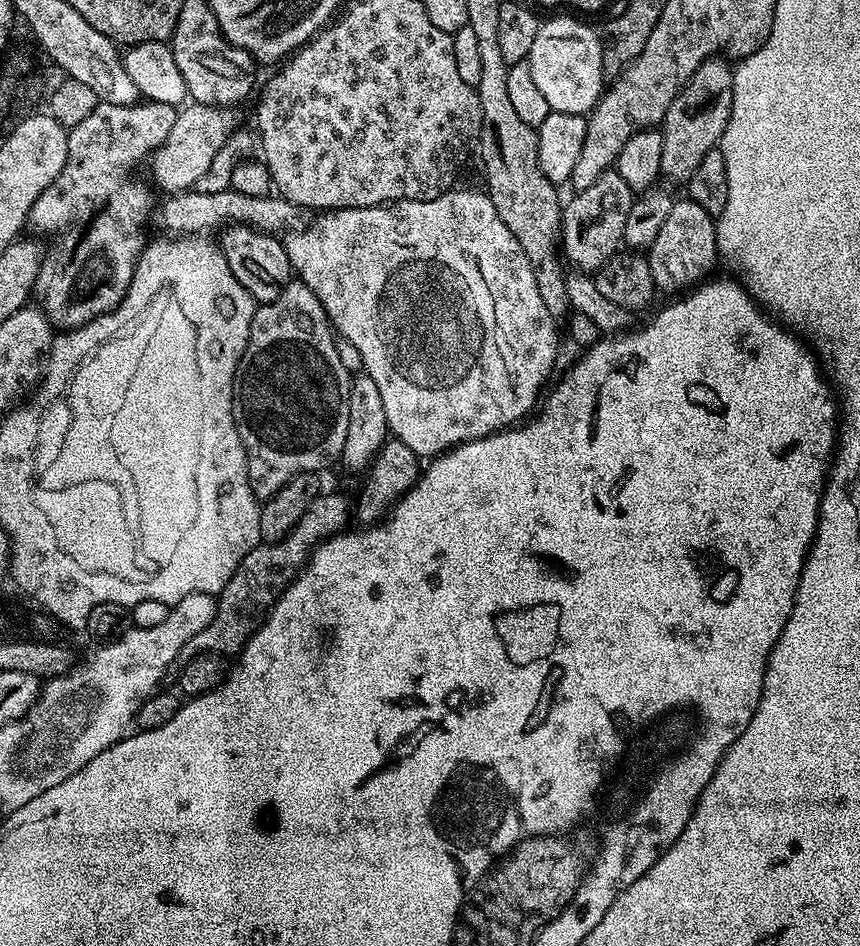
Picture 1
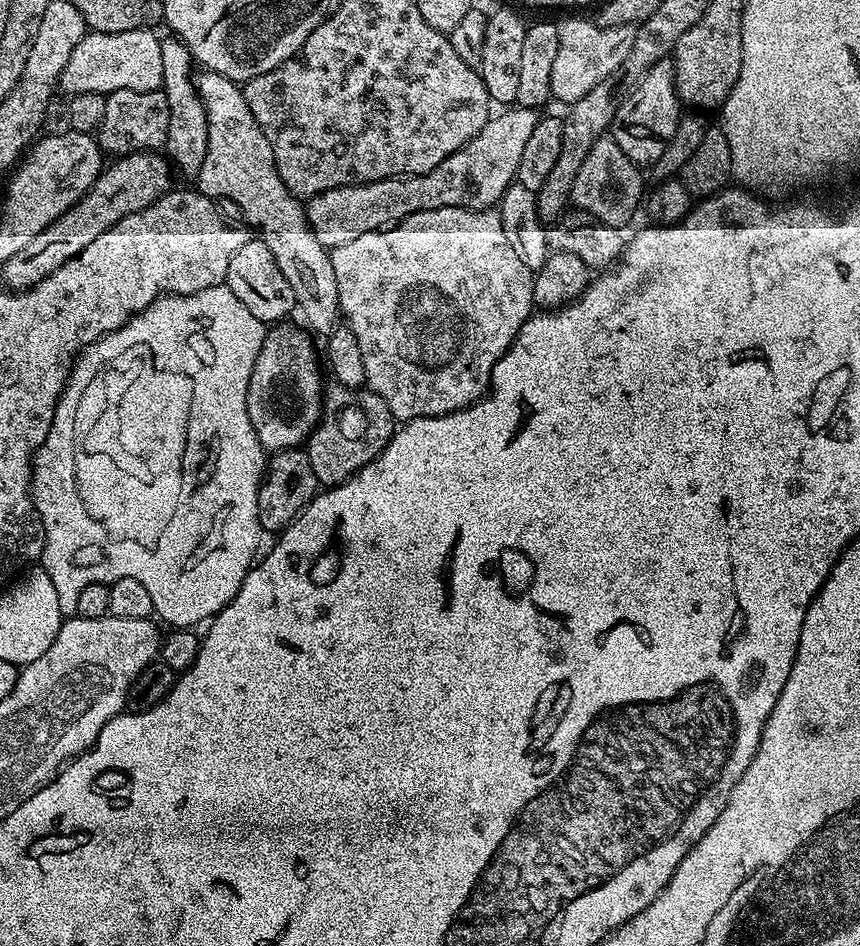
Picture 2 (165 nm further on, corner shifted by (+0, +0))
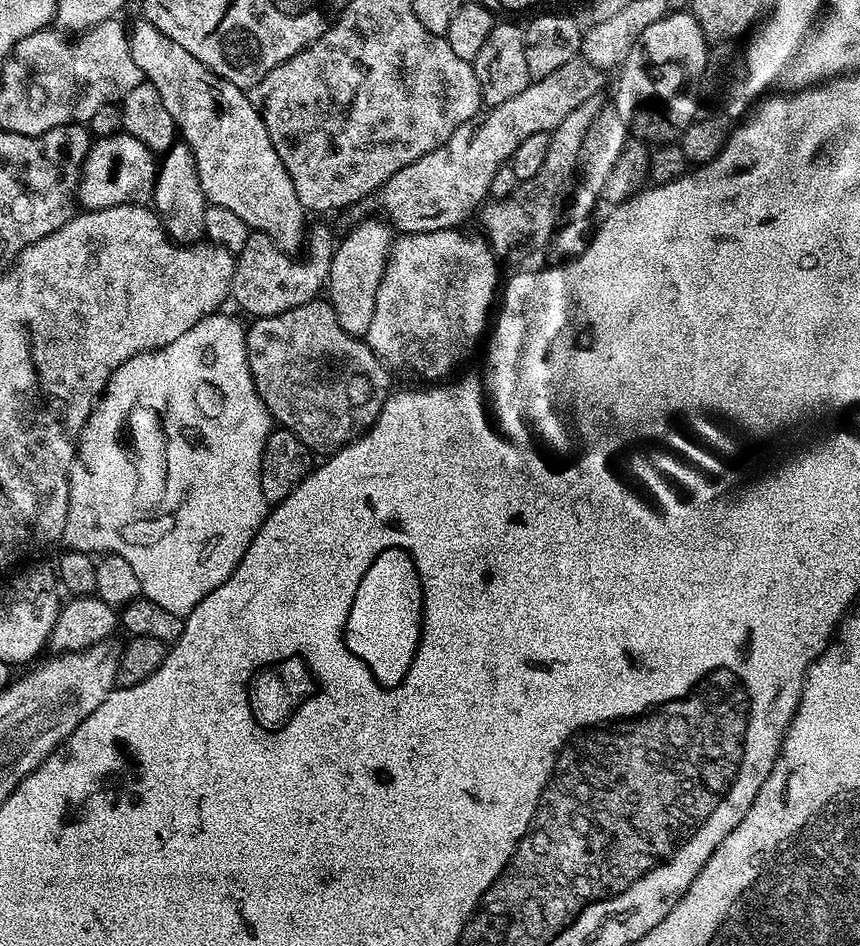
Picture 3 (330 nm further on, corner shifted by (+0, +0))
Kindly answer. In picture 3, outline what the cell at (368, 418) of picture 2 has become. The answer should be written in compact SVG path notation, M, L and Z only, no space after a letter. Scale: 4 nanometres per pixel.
M317 298L277 316L261 316L247 325L246 354L254 386L269 416L279 427L290 430L314 454L331 454L352 443L371 428L390 395L389 369L370 350L367 339L346 334L334 318L327 299Z

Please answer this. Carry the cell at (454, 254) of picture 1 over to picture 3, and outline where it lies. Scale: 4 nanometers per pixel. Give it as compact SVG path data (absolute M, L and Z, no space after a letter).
M447 228L446 230L434 230L433 232L410 232L400 234L393 239L392 249L388 255L386 262L386 270L382 274L382 282L378 286L378 296L374 302L374 318L370 321L370 330L367 334L367 342L370 350L374 350L374 354L384 364L385 368L396 372L400 376L405 376L408 382L444 382L453 375L452 371L459 366L463 360L468 360L472 356L472 351L476 347L481 347L482 341L485 339L486 333L490 328L490 317L494 312L494 305L498 300L498 289L502 284L502 275L500 276L500 268L498 257L489 246L483 235L467 236L464 230L460 228Z

